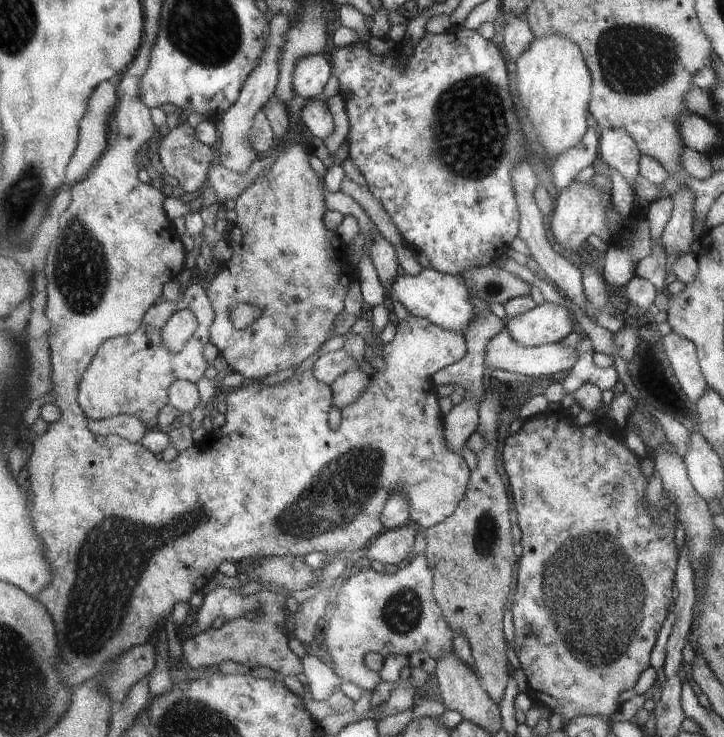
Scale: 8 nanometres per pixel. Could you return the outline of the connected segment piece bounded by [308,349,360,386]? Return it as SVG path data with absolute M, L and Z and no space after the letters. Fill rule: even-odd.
M343 349L321 355L308 369L312 371L317 380L330 386L337 382L345 372L360 370L353 356Z

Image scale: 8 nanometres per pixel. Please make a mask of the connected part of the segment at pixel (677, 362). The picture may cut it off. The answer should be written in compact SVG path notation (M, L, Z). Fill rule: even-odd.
M673 332L661 337L661 348L669 360L683 394L693 403L703 394L706 382L697 364L695 347L690 340Z

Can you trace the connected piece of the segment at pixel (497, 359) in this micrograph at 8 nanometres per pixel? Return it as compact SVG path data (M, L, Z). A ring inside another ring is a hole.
M506 330L495 335L487 344L487 352L485 352L485 365L488 370L506 370L515 372L526 377L539 378L540 376L551 376L555 372L563 372L569 370L573 366L573 362L577 360L577 350L563 346L563 344L545 344L527 348L519 346L515 338L511 338L511 334Z

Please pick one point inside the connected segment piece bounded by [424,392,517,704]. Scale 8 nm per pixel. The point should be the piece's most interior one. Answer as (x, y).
(471, 553)

